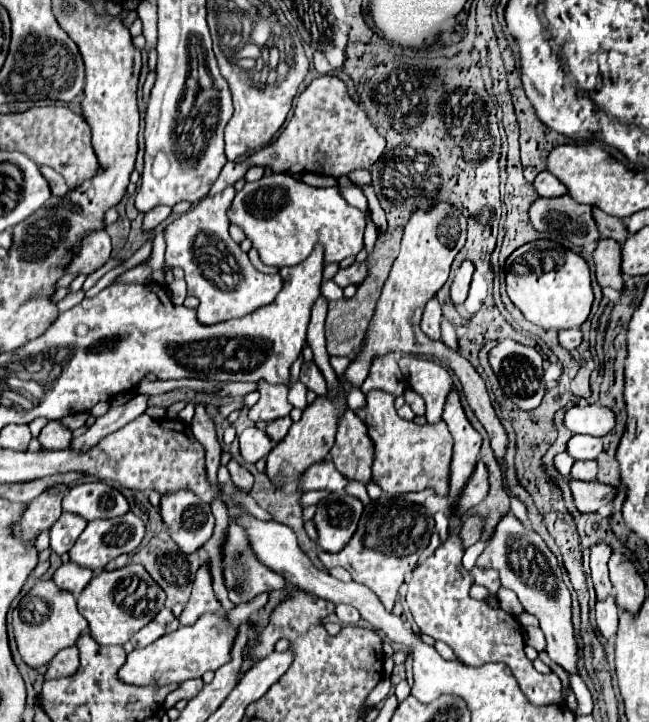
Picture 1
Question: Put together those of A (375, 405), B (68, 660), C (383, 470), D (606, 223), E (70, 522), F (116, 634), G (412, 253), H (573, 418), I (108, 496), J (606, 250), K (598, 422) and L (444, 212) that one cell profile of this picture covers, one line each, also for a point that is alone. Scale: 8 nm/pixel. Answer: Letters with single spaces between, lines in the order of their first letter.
A C
B
D
E
F
G L
H K
I
J

